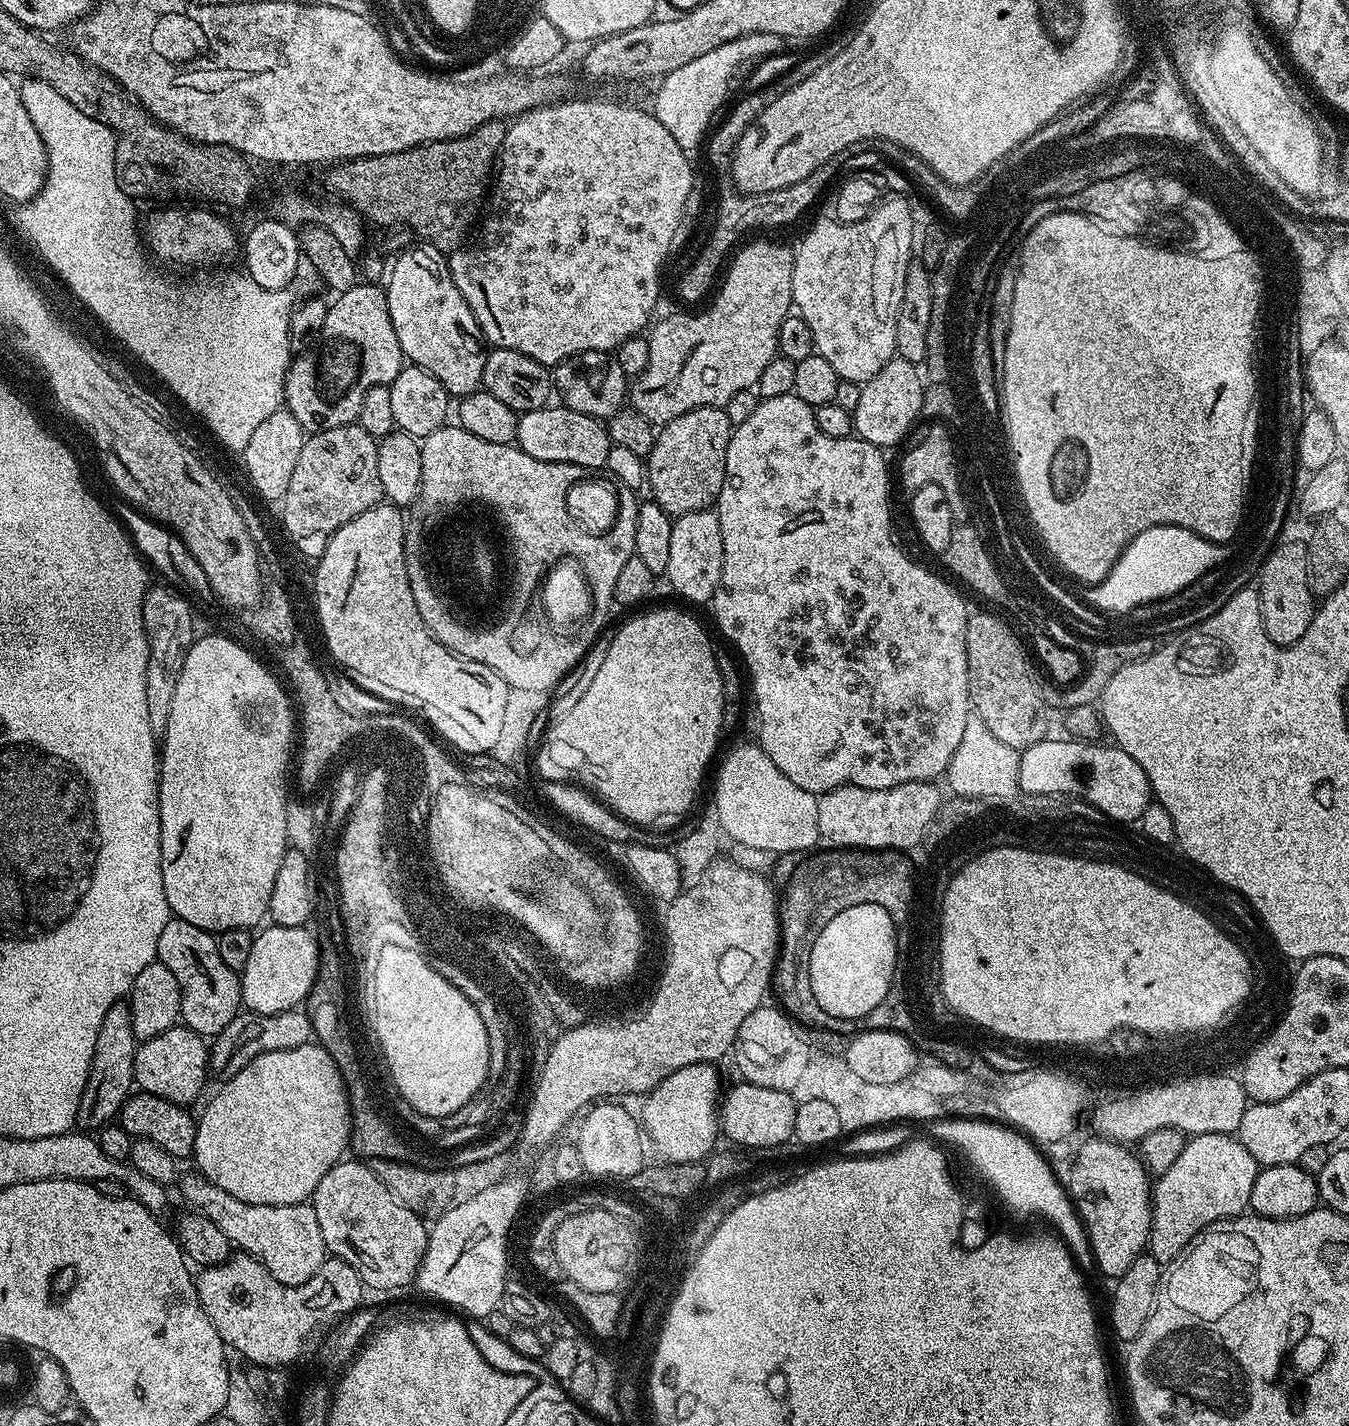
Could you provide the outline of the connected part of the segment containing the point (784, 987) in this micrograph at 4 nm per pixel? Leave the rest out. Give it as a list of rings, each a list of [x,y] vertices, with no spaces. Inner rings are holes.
[[[828,850],[828,860],[819,860],[815,854],[809,855],[808,860],[798,866],[787,883],[788,889],[782,892],[782,907],[778,912],[780,946],[776,953],[776,969],[772,971],[770,988],[774,996],[776,992],[775,1003],[783,1008],[797,1025],[836,1031],[840,1028],[842,1018],[826,1014],[826,1010],[822,1010],[813,998],[810,986],[810,950],[814,950],[814,942],[822,926],[826,926],[826,922],[834,918],[836,908],[842,906],[834,898],[838,884],[842,884],[842,868],[836,860],[836,850]]]

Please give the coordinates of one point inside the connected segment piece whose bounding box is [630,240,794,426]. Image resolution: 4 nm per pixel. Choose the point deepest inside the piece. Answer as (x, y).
(700, 361)

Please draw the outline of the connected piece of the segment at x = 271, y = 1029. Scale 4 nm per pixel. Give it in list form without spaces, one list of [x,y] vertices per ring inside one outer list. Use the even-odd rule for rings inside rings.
[[[291,1008],[282,1014],[269,1016],[244,1010],[232,1019],[226,1030],[219,1032],[211,1041],[210,1068],[213,1073],[224,1072],[225,1077],[233,1076],[250,1062],[254,1062],[254,1058],[258,1058],[263,1052],[294,1050],[312,1039],[312,1023],[307,1011],[300,1008]]]

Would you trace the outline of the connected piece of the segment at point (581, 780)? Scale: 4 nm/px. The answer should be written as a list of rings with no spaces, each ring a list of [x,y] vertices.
[[[656,608],[653,612],[644,612],[633,620],[628,620],[616,632],[616,637],[608,644],[592,684],[584,688],[584,700],[576,704],[544,736],[540,744],[540,753],[536,756],[536,768],[548,782],[575,782],[595,794],[607,804],[617,816],[623,816],[629,822],[636,820],[660,820],[664,812],[688,812],[696,800],[696,791],[704,780],[704,771],[716,752],[716,743],[720,740],[720,727],[724,724],[724,680],[720,677],[720,664],[716,661],[716,652],[712,649],[712,640],[708,632],[688,612],[679,612],[676,608]]]

